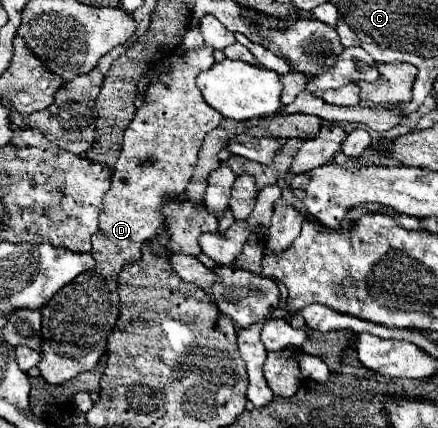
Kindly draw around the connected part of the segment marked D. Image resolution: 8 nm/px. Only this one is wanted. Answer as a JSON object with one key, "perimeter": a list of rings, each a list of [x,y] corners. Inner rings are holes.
{"perimeter":[[[200,47],[194,53],[186,53],[182,59],[172,59],[170,77],[150,85],[144,105],[124,131],[124,143],[114,167],[112,185],[104,195],[100,227],[92,235],[92,257],[96,265],[80,273],[42,309],[44,345],[38,369],[52,385],[94,369],[106,353],[108,335],[120,315],[120,271],[124,265],[140,261],[142,243],[156,239],[162,233],[166,223],[162,207],[180,201],[180,195],[184,195],[192,181],[198,151],[206,133],[224,119],[204,101],[196,87],[198,73],[214,65],[212,51],[214,49],[210,47]]]}

